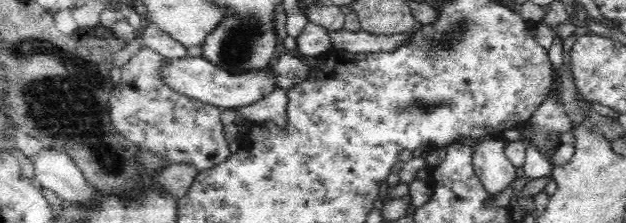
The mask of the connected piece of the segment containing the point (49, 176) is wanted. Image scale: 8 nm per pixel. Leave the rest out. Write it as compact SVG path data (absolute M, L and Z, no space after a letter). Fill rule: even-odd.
M43 148L37 158L29 159L35 168L35 180L61 199L82 206L82 203L93 202L97 198L96 189L67 154Z

